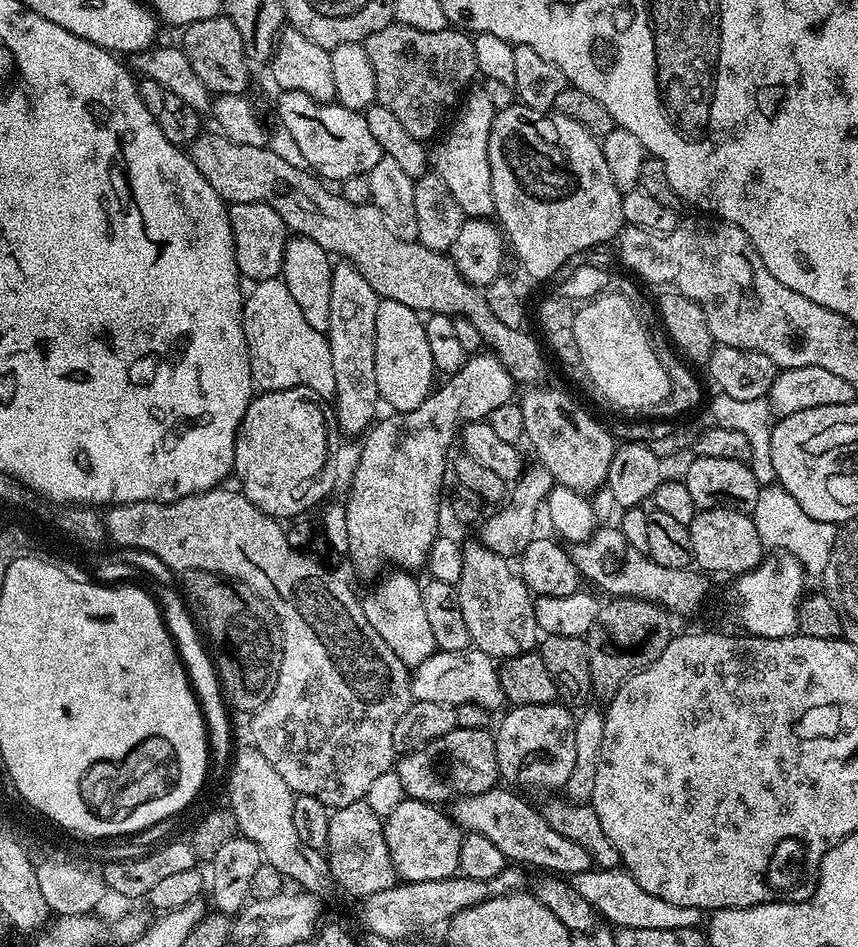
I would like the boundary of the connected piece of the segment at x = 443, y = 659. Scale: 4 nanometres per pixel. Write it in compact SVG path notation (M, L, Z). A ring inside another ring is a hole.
M475 647L466 651L436 651L422 665L413 669L410 676L413 699L424 702L442 702L443 705L476 704L488 711L505 705L499 669L495 659Z

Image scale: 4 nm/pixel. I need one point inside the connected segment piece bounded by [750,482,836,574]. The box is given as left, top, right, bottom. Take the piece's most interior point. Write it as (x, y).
(783, 526)

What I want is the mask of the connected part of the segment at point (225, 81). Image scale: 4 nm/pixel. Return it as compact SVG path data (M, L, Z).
M223 14L210 19L200 19L198 22L185 25L181 31L180 47L194 69L194 74L202 78L202 84L214 96L222 93L238 93L243 95L248 89L250 62L245 54L245 44L242 42L238 28L234 26L231 17Z

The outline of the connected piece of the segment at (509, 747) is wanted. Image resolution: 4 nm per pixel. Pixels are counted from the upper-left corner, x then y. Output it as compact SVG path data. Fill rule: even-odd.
M557 702L538 706L518 704L507 710L509 712L501 720L499 717L494 728L501 777L505 781L508 779L509 785L517 784L512 785L517 789L529 788L532 792L552 794L563 789L574 770L574 730L577 717L573 709Z

